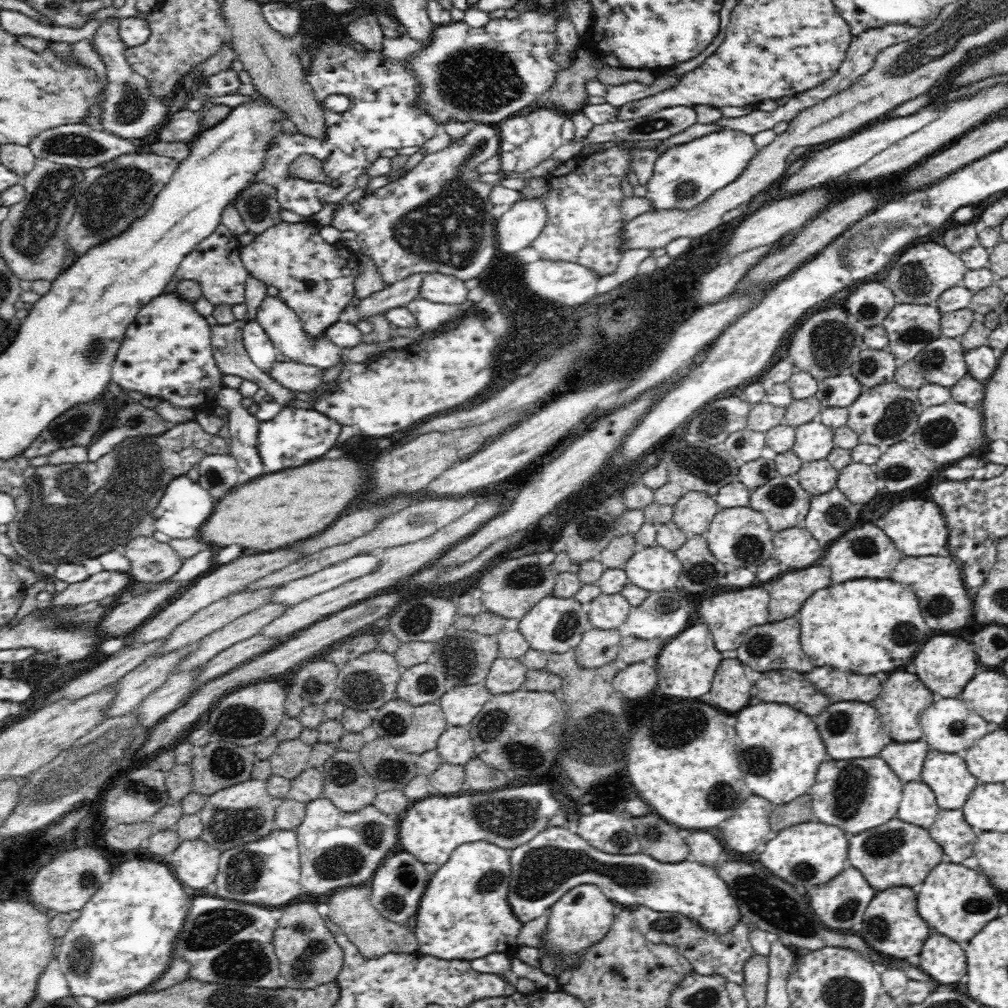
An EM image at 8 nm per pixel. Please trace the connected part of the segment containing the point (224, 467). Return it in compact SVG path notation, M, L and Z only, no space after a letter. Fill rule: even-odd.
M213 453L198 462L197 484L216 500L224 498L232 488L246 484L248 480L238 467L237 460L226 453Z

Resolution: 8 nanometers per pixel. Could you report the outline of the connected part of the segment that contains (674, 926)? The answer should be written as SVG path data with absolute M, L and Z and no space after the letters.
M640 905L632 911L632 914L635 917L636 927L647 937L647 940L662 942L678 949L696 973L704 976L722 973L729 982L743 984L745 965L748 960L756 956L756 952L748 940L750 925L744 919L738 919L728 932L716 933L701 925L699 921L679 912L660 912Z

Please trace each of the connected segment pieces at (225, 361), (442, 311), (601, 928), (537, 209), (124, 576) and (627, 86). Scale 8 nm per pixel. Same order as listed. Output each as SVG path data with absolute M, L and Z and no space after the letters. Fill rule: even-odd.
M235 320L230 324L216 324L211 326L211 347L212 358L218 367L218 370L223 375L236 375L242 377L243 379L254 382L258 385L258 388L266 390L274 402L281 404L283 407L290 407L292 404L298 402L298 398L305 398L303 395L297 394L295 391L290 390L290 388L282 386L276 379L273 379L267 374L262 372L260 367L257 367L248 356L247 350L245 349L243 343L242 327L245 324L245 320Z
M419 296L417 299L411 300L405 307L416 317L417 327L422 332L430 333L450 323L451 320L470 309L471 306L474 306L474 302L468 299L460 304L448 304L432 302Z
M595 884L578 885L567 890L545 912L548 920L537 946L542 972L546 976L559 979L561 972L578 969L582 965L583 955L610 932L616 912L620 910L622 908Z
M521 199L511 205L496 224L498 244L503 252L518 252L532 245L540 236L548 220L544 199Z
M104 570L92 574L82 582L69 584L57 594L48 606L55 608L74 608L84 606L92 601L104 601L112 598L118 592L125 592L126 586L131 584L131 575L120 570Z
M660 73L657 81L651 85L644 85L638 80L633 80L616 86L607 86L603 97L606 102L621 107L623 104L652 96L665 88L670 88L680 77L681 75L670 76Z

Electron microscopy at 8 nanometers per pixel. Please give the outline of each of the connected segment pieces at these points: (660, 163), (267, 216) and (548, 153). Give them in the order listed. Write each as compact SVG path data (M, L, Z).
M725 129L667 148L654 161L652 176L645 184L649 212L672 209L691 211L692 208L702 206L715 192L732 184L757 152L752 135Z
M250 183L233 200L244 224L266 224L264 230L282 222L283 210L276 187L266 183Z
M540 108L525 117L531 124L531 135L524 144L516 147L515 171L518 174L536 168L544 160L551 158L553 152L564 144L561 126L566 119L558 110L549 108Z

